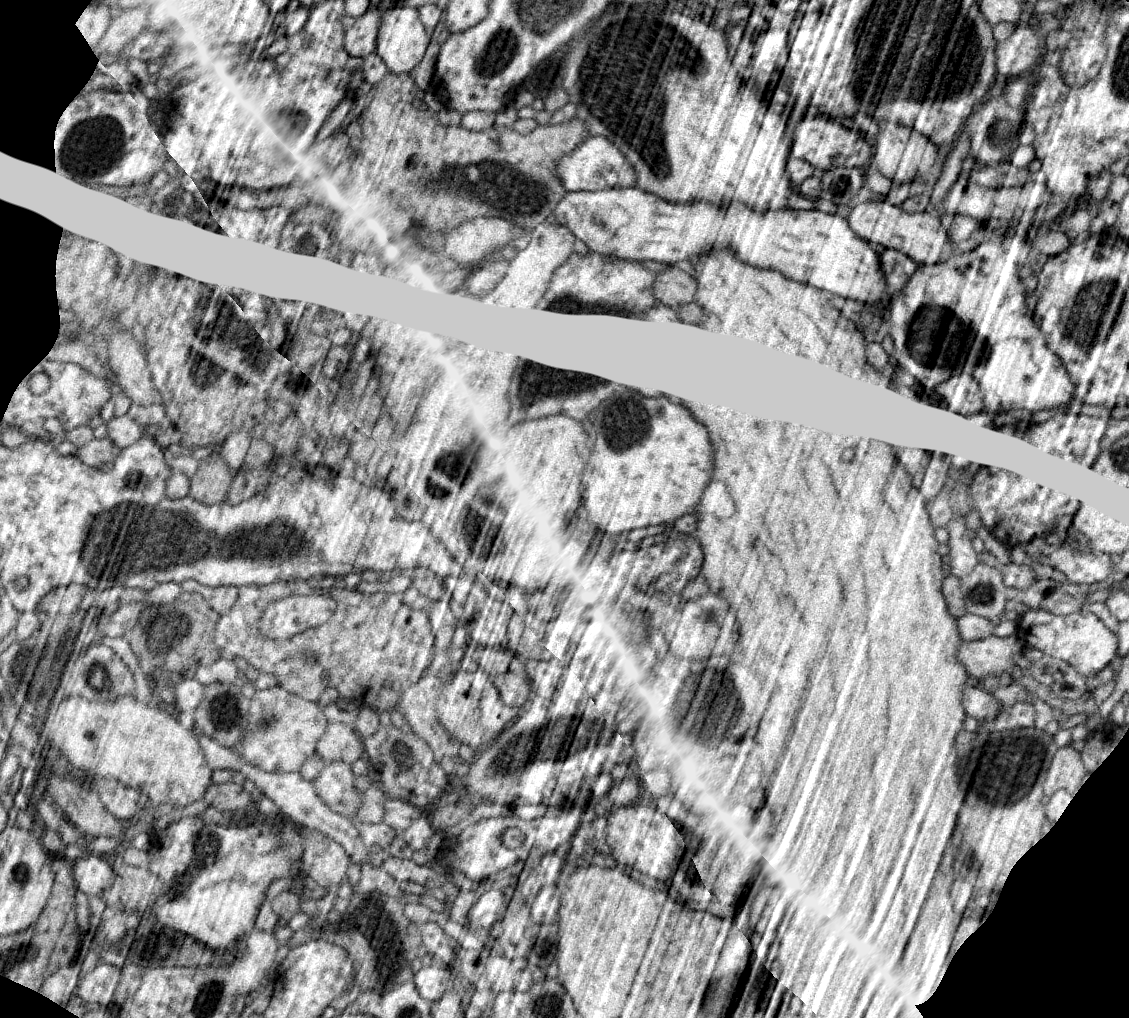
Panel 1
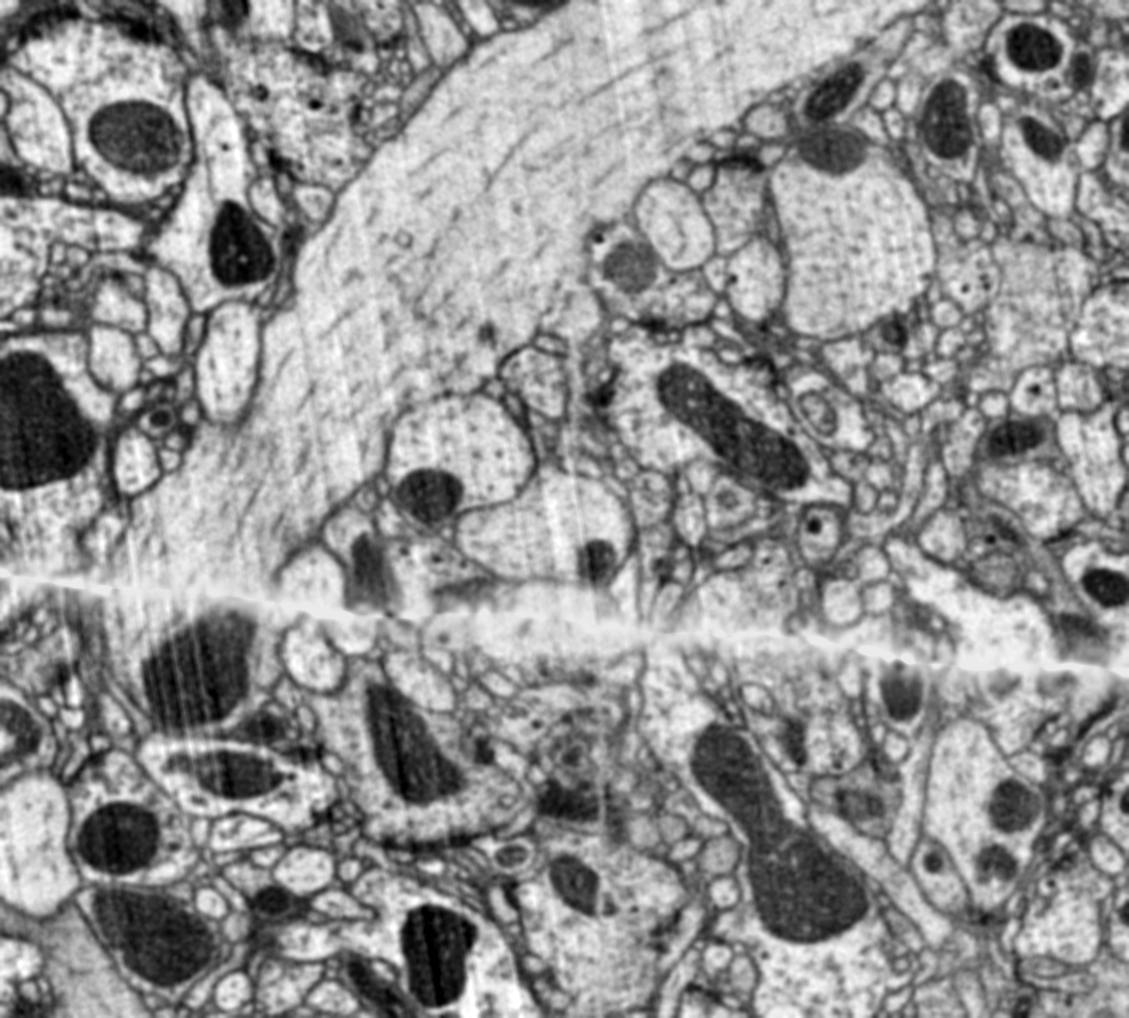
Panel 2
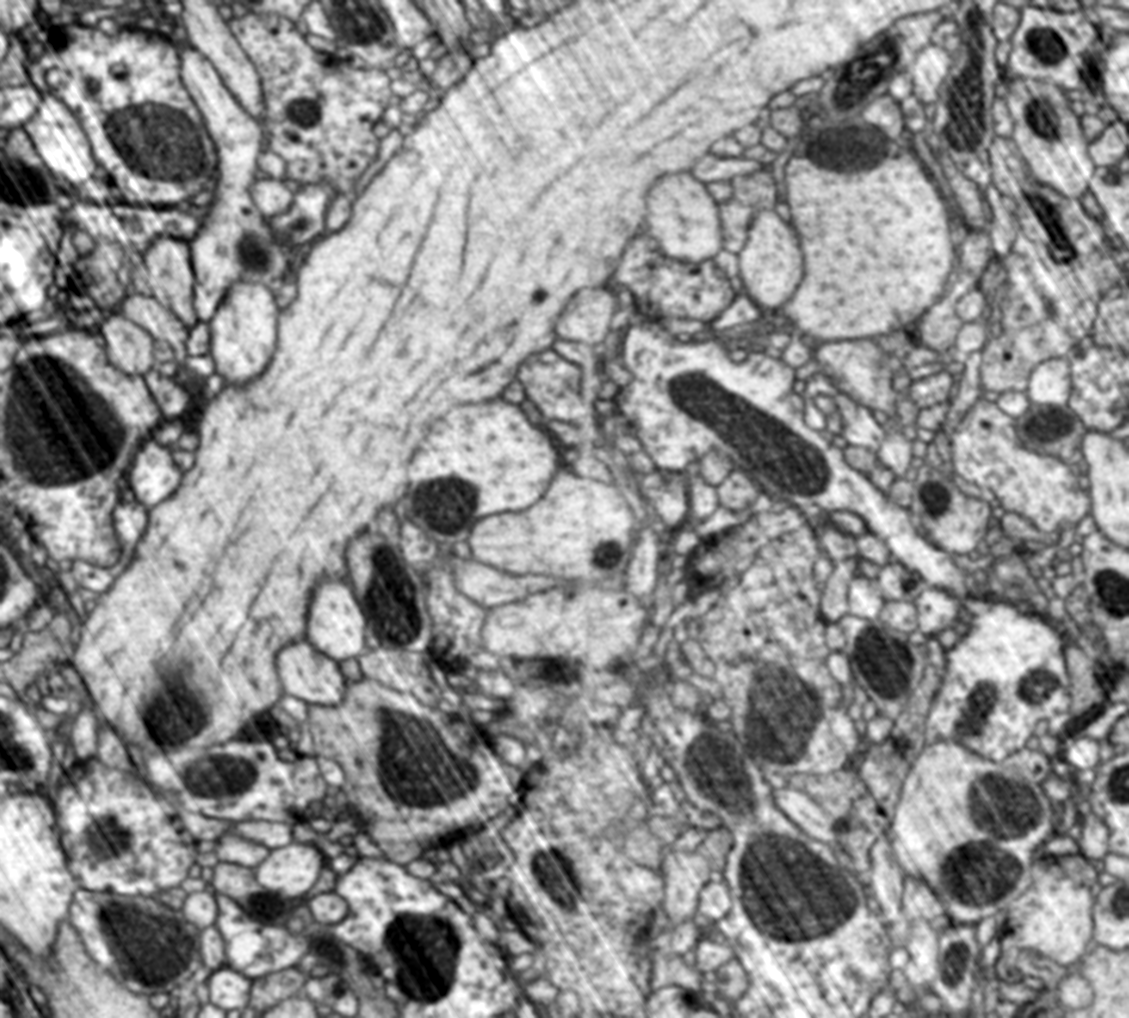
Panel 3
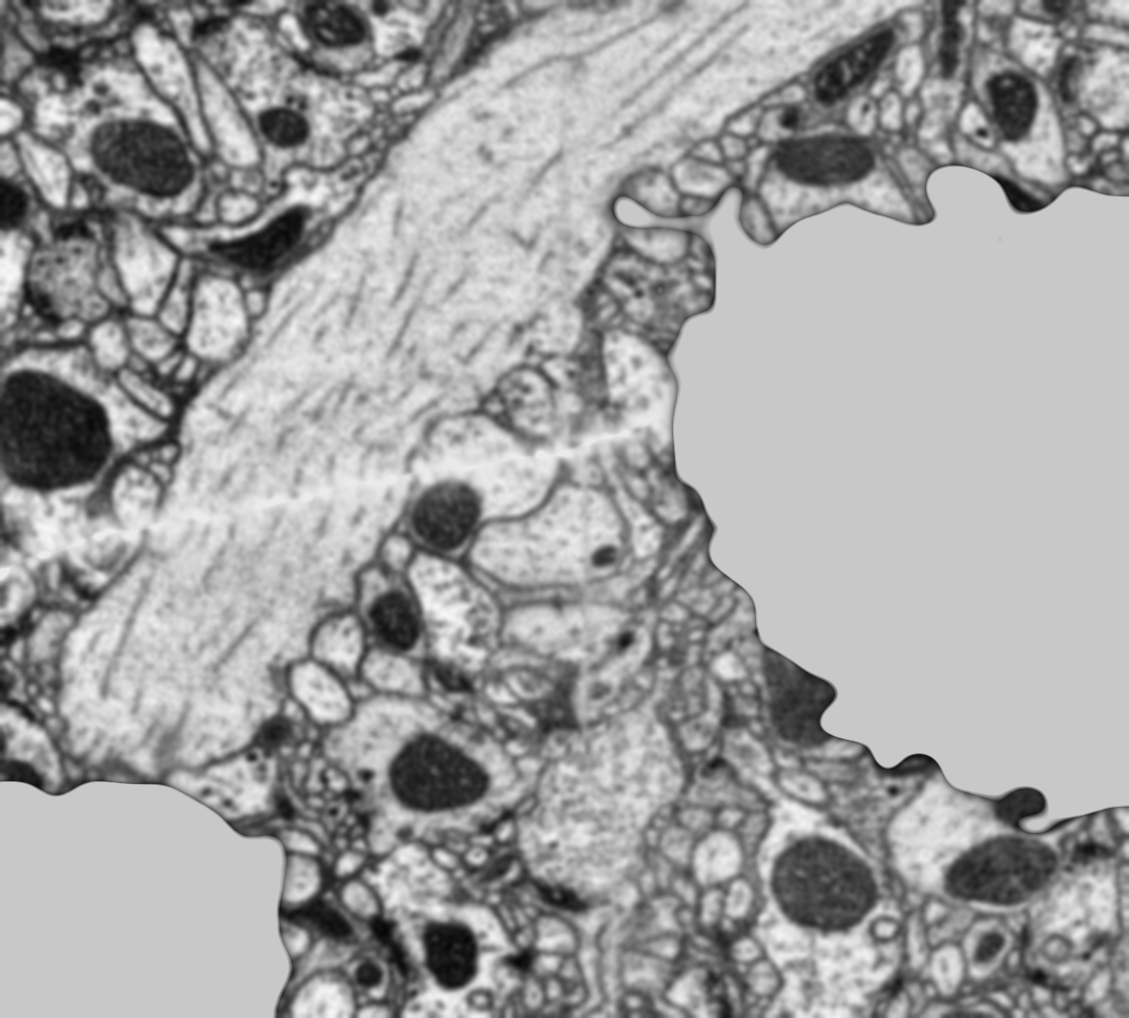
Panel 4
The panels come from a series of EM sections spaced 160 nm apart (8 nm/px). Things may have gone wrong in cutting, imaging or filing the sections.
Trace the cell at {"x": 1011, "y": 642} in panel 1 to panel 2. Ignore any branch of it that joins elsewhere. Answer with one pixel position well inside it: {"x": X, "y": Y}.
{"x": 445, "y": 43}

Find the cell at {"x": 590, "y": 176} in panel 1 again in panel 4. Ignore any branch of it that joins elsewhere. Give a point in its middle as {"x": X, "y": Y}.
{"x": 326, "y": 700}

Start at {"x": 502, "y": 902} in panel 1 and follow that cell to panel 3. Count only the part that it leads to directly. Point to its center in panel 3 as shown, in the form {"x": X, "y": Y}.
{"x": 933, "y": 391}

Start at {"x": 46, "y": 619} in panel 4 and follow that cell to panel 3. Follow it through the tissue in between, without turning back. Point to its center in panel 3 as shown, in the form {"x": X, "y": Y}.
{"x": 38, "y": 652}

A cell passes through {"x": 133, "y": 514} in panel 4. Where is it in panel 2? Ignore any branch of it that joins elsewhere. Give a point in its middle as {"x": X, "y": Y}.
{"x": 134, "y": 467}

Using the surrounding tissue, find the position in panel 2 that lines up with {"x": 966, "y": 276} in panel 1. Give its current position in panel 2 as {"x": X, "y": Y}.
{"x": 172, "y": 262}

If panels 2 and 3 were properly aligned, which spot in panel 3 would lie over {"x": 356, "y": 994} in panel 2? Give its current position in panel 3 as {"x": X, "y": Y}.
{"x": 343, "y": 993}

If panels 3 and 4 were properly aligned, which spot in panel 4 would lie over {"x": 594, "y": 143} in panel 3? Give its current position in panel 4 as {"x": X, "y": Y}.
{"x": 569, "y": 154}

